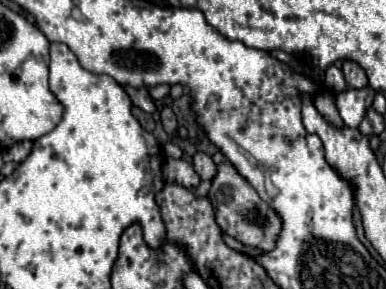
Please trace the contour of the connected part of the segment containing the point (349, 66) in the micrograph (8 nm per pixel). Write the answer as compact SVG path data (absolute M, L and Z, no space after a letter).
M344 62L342 64L342 72L344 72L344 76L346 76L346 84L348 84L348 88L364 88L364 86L368 86L368 78L366 78L366 74L364 74L364 70L356 64L356 62Z

